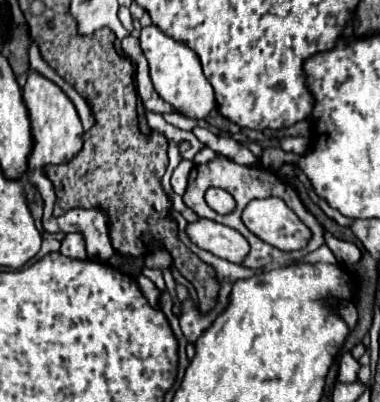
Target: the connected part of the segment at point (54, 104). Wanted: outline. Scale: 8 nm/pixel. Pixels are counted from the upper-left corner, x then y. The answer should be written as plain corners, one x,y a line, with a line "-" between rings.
32,71
28,75
28,81
24,85
24,101
30,111
30,123
32,123
32,135
34,135
34,149
28,161
28,181
36,181
36,175
44,175
46,165
58,165
68,163
80,149
82,149
82,125
78,119
78,113
68,101
66,93
52,81
48,81
38,71

